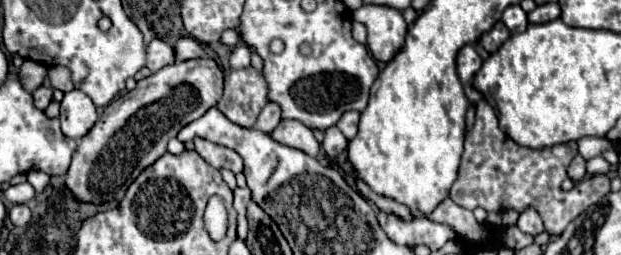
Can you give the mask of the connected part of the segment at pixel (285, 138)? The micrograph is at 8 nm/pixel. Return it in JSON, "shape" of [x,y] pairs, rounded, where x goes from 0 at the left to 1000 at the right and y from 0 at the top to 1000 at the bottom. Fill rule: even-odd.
{"shape":[[[452,471],[446,502],[436,518],[436,541],[446,549],[449,565],[488,588],[498,612],[510,612],[517,588],[501,502],[494,502],[481,471]]]}

